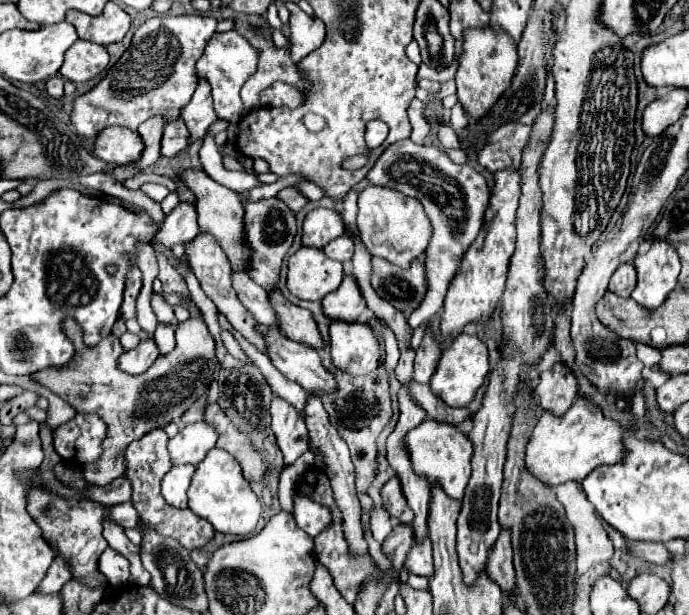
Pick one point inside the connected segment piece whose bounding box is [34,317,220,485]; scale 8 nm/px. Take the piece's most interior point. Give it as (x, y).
(132, 405)

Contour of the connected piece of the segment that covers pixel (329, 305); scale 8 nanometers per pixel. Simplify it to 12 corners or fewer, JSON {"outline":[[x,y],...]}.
{"outline":[[352,275],[322,299],[330,321],[354,323],[366,301]]}

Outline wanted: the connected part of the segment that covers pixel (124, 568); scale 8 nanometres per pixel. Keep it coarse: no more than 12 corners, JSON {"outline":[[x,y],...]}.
{"outline":[[106,547],[98,569],[112,587],[128,581],[128,559]]}

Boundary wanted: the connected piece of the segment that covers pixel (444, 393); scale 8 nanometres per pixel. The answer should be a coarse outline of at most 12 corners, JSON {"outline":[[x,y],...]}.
{"outline":[[460,333],[442,351],[430,389],[466,407],[486,373],[488,349]]}

